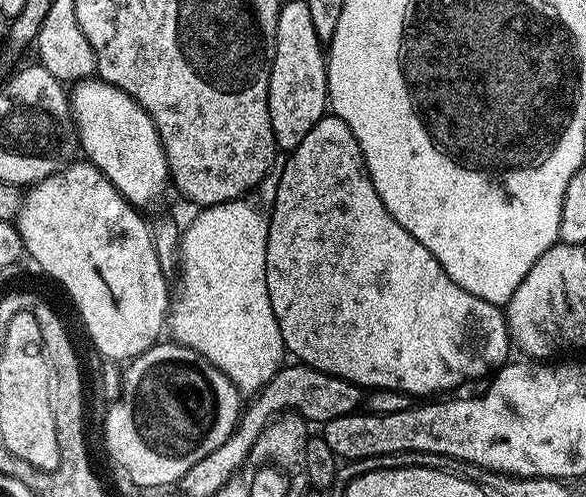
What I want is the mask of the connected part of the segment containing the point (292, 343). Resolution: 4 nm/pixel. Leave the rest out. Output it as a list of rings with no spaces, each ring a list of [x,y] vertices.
[[[325,116],[297,144],[297,148],[286,155],[287,163],[279,174],[279,187],[275,190],[275,207],[269,210],[267,223],[267,251],[265,252],[265,280],[269,284],[269,300],[273,304],[273,316],[277,316],[277,328],[281,328],[283,344],[288,355],[304,366],[312,366],[326,374],[356,382],[364,388],[376,390],[400,390],[410,394],[429,392],[435,388],[449,386],[466,374],[483,374],[487,366],[492,368],[508,361],[507,346],[512,345],[507,326],[507,315],[494,302],[478,298],[473,292],[457,284],[443,271],[439,261],[410,234],[393,220],[391,213],[385,208],[381,196],[377,196],[377,188],[373,188],[371,177],[367,175],[367,165],[363,159],[361,148],[349,132],[349,124],[334,116]]]

